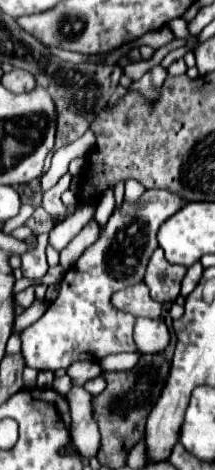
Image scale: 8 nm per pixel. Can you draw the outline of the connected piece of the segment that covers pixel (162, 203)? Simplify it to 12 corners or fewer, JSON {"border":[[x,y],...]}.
{"border":[[159,188],[121,202],[21,332],[29,368],[139,354],[109,296],[143,282],[159,226]]}

